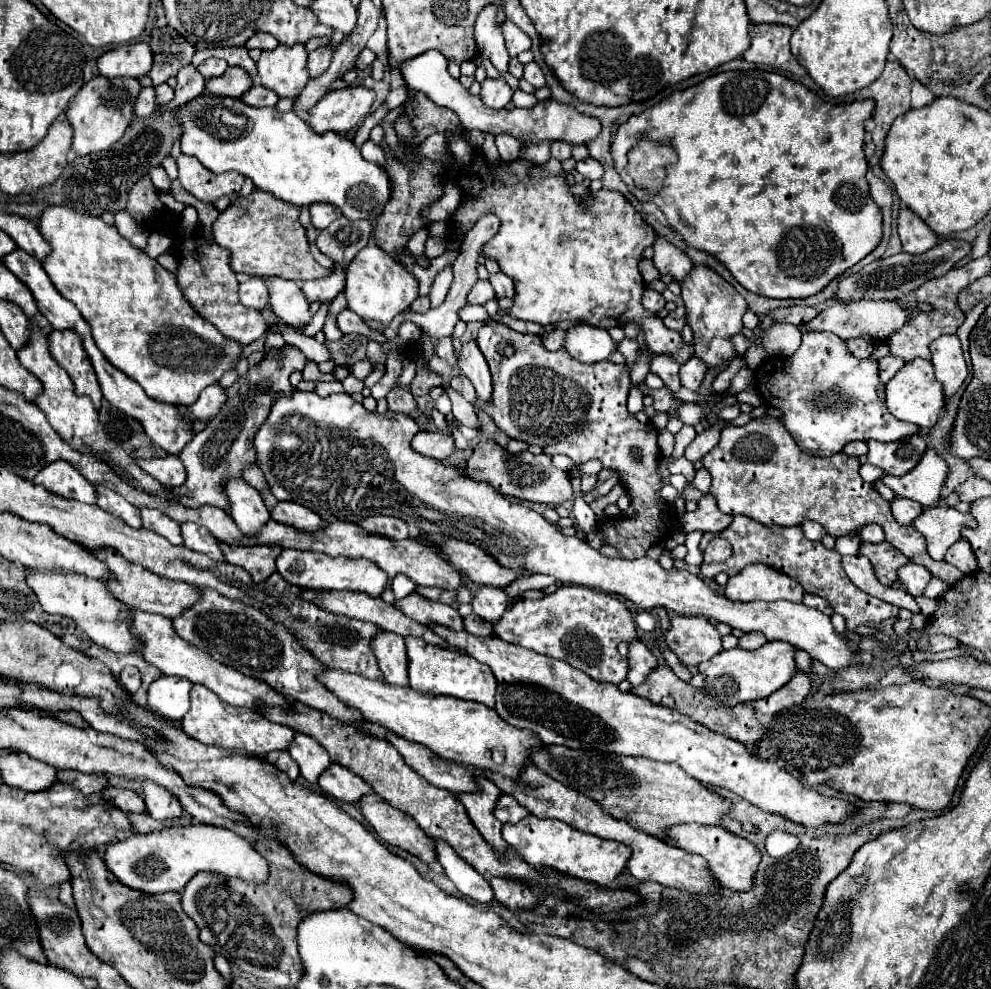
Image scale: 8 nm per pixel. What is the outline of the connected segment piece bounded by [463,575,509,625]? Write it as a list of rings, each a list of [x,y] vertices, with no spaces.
[[[463,575],[463,585],[471,587],[475,597],[471,601],[473,605],[473,613],[479,615],[483,621],[495,625],[495,621],[499,621],[499,617],[503,617],[503,613],[507,611],[509,599],[503,591],[495,589],[495,587],[487,587],[487,585],[477,585],[473,583],[469,577]]]

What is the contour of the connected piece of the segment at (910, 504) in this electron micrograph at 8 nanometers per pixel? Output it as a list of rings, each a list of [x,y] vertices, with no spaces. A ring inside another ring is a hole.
[[[895,497],[891,501],[891,511],[899,525],[913,525],[915,517],[919,517],[919,513],[923,513],[923,507],[917,501]]]

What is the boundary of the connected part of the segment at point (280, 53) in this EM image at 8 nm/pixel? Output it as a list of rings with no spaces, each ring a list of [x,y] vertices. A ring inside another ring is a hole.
[[[277,45],[273,51],[263,51],[257,61],[261,85],[275,91],[279,97],[295,99],[309,77],[305,71],[307,51],[305,45]]]

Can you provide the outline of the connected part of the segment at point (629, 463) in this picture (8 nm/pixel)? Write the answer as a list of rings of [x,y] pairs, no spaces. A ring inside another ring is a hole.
[[[491,321],[489,325],[483,325],[477,335],[477,345],[481,353],[485,355],[491,375],[493,375],[493,397],[491,403],[481,405],[477,399],[477,407],[481,407],[485,413],[491,415],[495,425],[505,431],[511,439],[525,441],[529,445],[539,445],[545,455],[557,455],[563,453],[569,459],[573,459],[575,465],[585,463],[589,459],[599,459],[603,467],[615,469],[619,473],[619,481],[625,485],[631,507],[635,509],[635,517],[607,517],[599,521],[597,531],[601,533],[603,545],[615,547],[621,557],[625,559],[637,559],[645,557],[649,547],[663,541],[663,537],[669,533],[667,527],[673,523],[673,513],[669,509],[669,503],[665,503],[659,495],[663,487],[663,477],[659,475],[659,461],[661,451],[657,445],[657,429],[649,423],[639,423],[633,415],[627,411],[627,393],[631,387],[629,381],[629,367],[627,365],[615,365],[609,361],[601,363],[581,363],[573,359],[565,349],[559,349],[555,353],[547,351],[541,345],[539,335],[523,335],[517,333],[501,323]],[[637,447],[641,453],[641,461],[633,459],[631,449]]]

